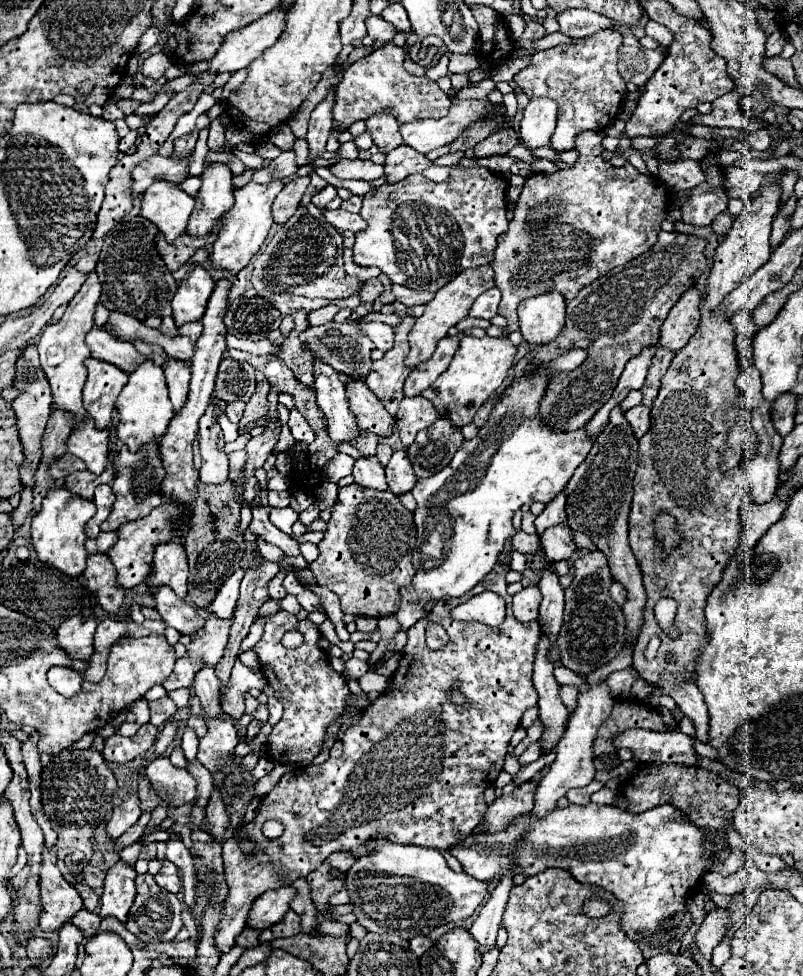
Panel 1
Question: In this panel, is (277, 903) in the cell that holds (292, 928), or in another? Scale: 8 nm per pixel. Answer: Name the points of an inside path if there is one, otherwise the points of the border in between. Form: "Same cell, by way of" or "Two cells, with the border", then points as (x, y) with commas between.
Two cells, with the border (261, 931), (281, 922), (288, 913), (288, 910), (291, 909)

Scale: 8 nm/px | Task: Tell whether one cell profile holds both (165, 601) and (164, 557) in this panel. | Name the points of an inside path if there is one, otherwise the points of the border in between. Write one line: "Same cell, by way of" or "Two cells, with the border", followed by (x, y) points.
Two cells, with the border (150, 593), (154, 593), (156, 591), (156, 588), (166, 585), (172, 588), (172, 590), (174, 590), (176, 596), (179, 596), (181, 599), (184, 599)

